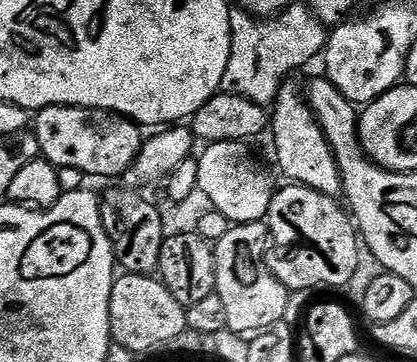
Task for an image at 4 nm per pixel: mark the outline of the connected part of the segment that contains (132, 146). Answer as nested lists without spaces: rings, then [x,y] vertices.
[[[50,105],[33,117],[33,132],[39,140],[40,154],[59,169],[77,167],[88,178],[115,177],[132,168],[145,140],[140,126],[106,111],[78,109],[75,105]]]

